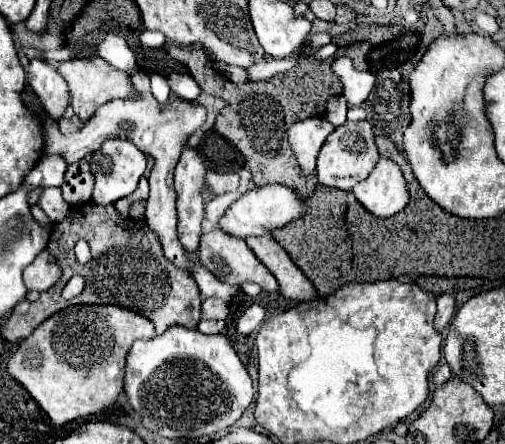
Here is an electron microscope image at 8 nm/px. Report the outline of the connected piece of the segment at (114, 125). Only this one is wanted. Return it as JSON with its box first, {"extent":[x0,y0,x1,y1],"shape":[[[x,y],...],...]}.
{"extent":[20,71,208,269],"shape":[[[142,71],[132,73],[130,79],[132,79],[132,87],[136,91],[136,97],[132,97],[132,99],[112,99],[112,101],[104,103],[102,107],[96,109],[96,113],[88,119],[88,123],[80,131],[68,133],[68,135],[60,133],[58,125],[50,123],[44,113],[36,111],[36,105],[32,103],[30,95],[26,91],[20,93],[20,99],[42,121],[42,129],[44,129],[42,157],[44,155],[62,155],[66,159],[66,163],[74,163],[74,161],[84,159],[88,153],[94,153],[106,139],[120,137],[120,139],[132,141],[140,151],[144,151],[146,155],[150,155],[154,159],[154,165],[152,165],[152,171],[150,171],[150,177],[148,177],[150,197],[146,199],[146,223],[160,237],[164,255],[176,267],[188,269],[188,267],[198,263],[198,253],[192,253],[192,255],[186,253],[182,249],[178,237],[176,237],[176,191],[174,191],[172,179],[174,179],[174,167],[180,159],[180,151],[188,143],[190,135],[196,133],[202,127],[208,111],[202,103],[186,101],[178,95],[170,95],[168,101],[164,105],[160,105],[150,91],[150,79],[148,79],[146,73],[142,73]]]}

